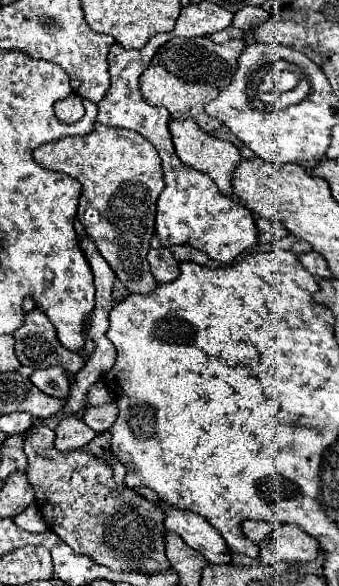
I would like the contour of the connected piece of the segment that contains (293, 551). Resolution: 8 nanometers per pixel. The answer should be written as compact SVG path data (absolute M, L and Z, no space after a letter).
M278 524L276 530L260 542L260 562L308 562L318 554L318 544L296 524Z

